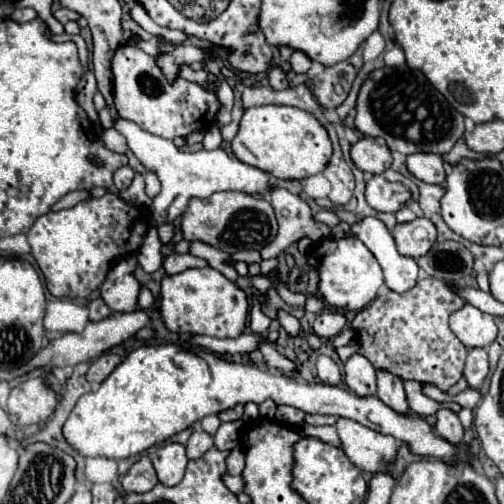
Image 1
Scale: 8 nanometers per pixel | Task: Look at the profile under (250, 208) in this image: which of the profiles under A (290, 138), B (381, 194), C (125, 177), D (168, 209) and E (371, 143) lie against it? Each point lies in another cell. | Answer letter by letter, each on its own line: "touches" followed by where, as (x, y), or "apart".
A: apart
B: apart
C: apart
D: touches (215, 192)
E: apart

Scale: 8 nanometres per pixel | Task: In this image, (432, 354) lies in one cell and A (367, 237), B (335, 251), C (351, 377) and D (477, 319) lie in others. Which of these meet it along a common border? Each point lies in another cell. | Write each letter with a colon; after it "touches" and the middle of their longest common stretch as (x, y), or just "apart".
A: touches (405, 291)
B: touches (367, 305)
C: touches (367, 359)
D: touches (451, 329)

